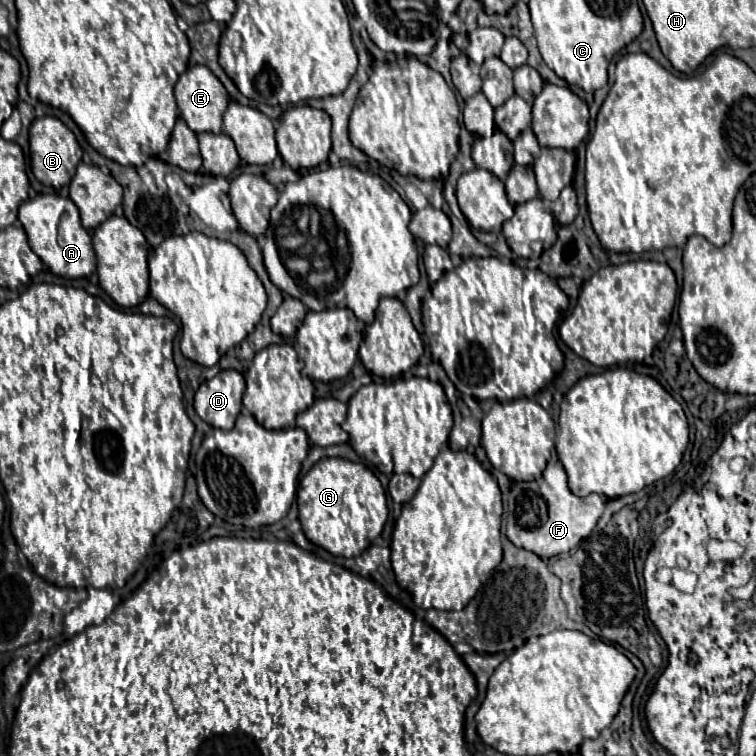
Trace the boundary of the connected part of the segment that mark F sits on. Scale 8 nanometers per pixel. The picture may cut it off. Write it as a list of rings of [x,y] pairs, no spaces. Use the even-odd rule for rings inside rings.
[[[548,461],[540,481],[540,495],[546,501],[546,513],[536,515],[536,513],[524,511],[518,515],[516,513],[508,515],[506,535],[516,547],[528,549],[542,559],[550,559],[554,555],[568,553],[570,549],[574,549],[584,537],[588,537],[594,531],[594,527],[604,511],[604,501],[598,493],[592,493],[588,497],[576,497],[570,491],[566,471],[560,461]],[[550,507],[554,507],[554,509],[550,509]]]

